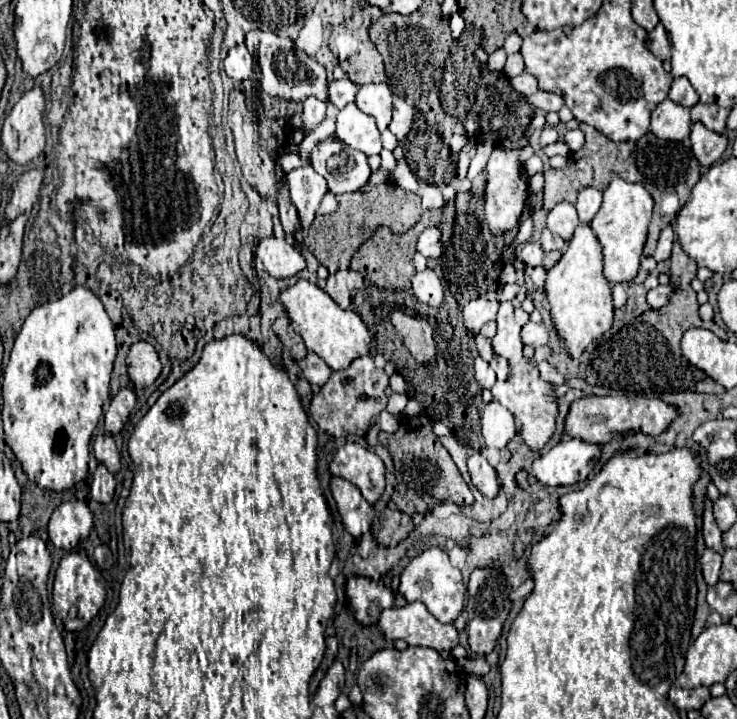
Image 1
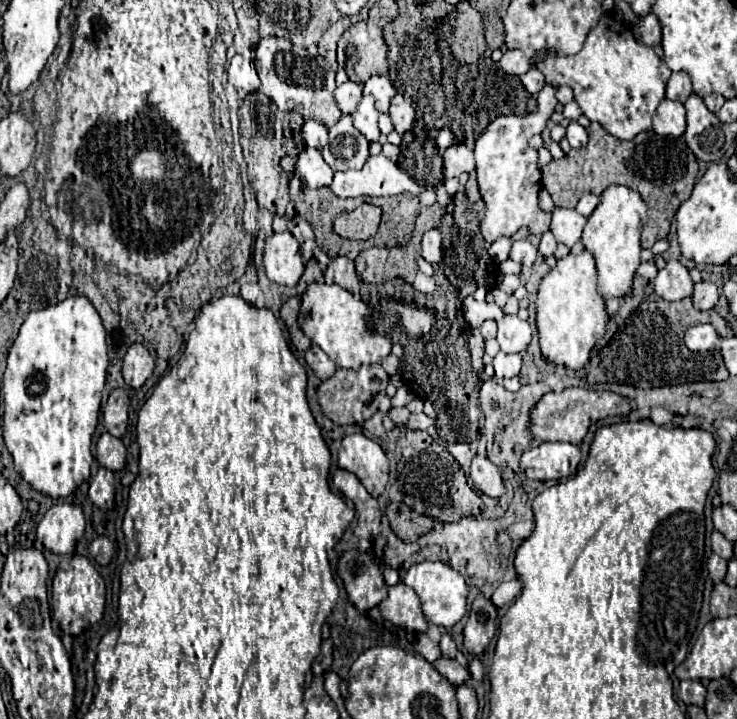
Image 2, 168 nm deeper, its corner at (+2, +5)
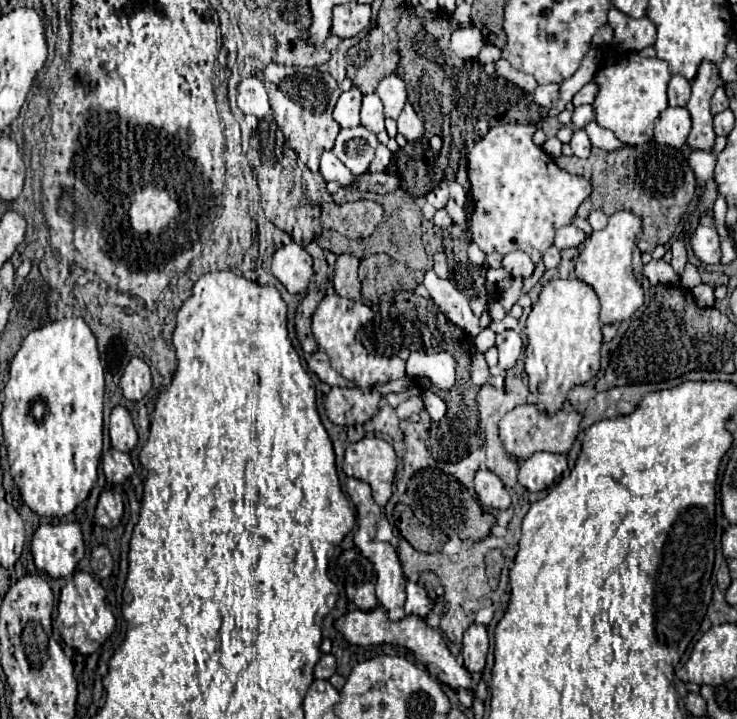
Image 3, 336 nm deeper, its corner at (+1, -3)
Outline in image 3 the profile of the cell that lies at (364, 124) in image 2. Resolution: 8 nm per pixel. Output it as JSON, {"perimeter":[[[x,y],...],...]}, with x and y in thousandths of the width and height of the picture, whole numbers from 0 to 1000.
{"perimeter":[[[498,131],[493,134],[493,147],[490,147],[490,172],[501,181],[501,184],[520,184],[522,175],[520,175],[520,145],[514,139],[512,131]]]}

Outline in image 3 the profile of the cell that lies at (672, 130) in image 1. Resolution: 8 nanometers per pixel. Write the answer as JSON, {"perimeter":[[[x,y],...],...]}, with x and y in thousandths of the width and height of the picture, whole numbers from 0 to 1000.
{"perimeter":[[[905,150],[889,170],[889,197],[924,206],[938,181],[938,161],[932,150]]]}

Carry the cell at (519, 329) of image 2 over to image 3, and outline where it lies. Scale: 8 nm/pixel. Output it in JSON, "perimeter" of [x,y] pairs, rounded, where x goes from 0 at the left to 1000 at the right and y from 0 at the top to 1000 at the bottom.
{"perimeter":[[[685,459],[674,465],[674,490],[677,490],[677,512],[696,512],[701,498],[710,492],[710,470],[699,459]]]}

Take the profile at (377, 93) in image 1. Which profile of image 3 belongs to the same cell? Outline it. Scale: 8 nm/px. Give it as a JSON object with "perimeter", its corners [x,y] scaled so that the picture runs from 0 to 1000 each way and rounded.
{"perimeter":[[[531,103],[531,106],[517,111],[517,117],[512,120],[512,131],[514,131],[517,142],[520,142],[522,164],[536,167],[541,161],[541,156],[547,153],[547,145],[552,139],[550,114],[539,103]]]}

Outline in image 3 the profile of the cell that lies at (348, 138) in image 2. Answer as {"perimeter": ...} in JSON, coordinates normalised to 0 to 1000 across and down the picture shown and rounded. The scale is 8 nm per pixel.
{"perimeter":[[[465,178],[455,195],[455,217],[476,236],[476,242],[493,242],[501,236],[512,206],[512,189],[498,178]]]}

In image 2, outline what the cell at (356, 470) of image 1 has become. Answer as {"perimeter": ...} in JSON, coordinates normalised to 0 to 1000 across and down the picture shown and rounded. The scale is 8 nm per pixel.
{"perimeter":[[[494,604],[467,606],[459,648],[480,656],[507,693],[513,693],[526,673],[526,637],[516,618]]]}

